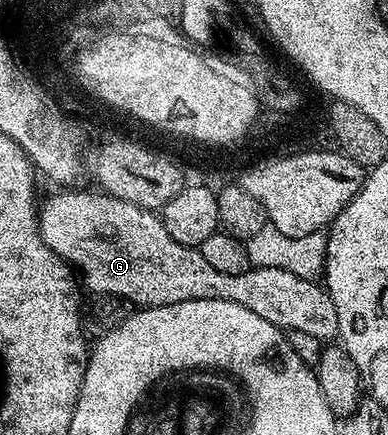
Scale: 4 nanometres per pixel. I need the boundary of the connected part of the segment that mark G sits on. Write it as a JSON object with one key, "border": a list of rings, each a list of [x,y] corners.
{"border":[[[85,188],[66,189],[57,193],[61,194],[40,207],[41,238],[59,257],[75,268],[83,279],[86,291],[94,290],[97,296],[119,298],[137,308],[179,304],[187,300],[231,300],[235,304],[243,304],[243,308],[251,308],[255,316],[271,320],[271,324],[286,332],[307,332],[307,336],[322,340],[338,337],[337,306],[324,285],[314,279],[295,276],[295,272],[270,266],[253,266],[247,272],[238,274],[218,272],[216,268],[211,268],[211,264],[207,264],[207,260],[203,260],[200,249],[171,240],[167,228],[152,210],[112,198],[106,192],[88,194]]]}

